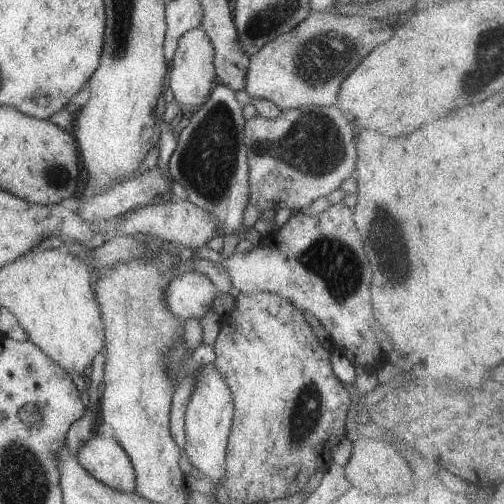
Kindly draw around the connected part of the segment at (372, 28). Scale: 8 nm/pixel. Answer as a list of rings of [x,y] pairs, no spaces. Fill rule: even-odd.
[[[311,11],[295,28],[276,36],[252,55],[248,65],[244,91],[253,99],[270,100],[280,109],[296,109],[300,106],[326,107],[336,104],[337,91],[343,80],[355,70],[355,66],[377,44],[391,36],[390,21],[378,21],[361,15],[340,15],[336,12]]]

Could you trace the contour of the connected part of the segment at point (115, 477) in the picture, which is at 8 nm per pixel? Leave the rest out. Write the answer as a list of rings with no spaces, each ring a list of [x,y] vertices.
[[[93,433],[76,452],[76,461],[101,485],[120,493],[133,493],[135,471],[127,453],[114,440]]]

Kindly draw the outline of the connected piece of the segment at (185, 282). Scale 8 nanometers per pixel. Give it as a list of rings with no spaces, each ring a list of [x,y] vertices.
[[[197,272],[173,277],[164,290],[166,307],[179,319],[200,319],[217,296],[213,283]]]

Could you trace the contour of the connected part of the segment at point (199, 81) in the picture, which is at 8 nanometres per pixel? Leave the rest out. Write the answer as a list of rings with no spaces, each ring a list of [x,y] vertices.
[[[200,26],[184,32],[179,37],[176,49],[169,61],[165,81],[171,89],[174,100],[185,110],[184,113],[193,112],[209,96],[215,77],[212,58],[213,49],[210,40]]]

